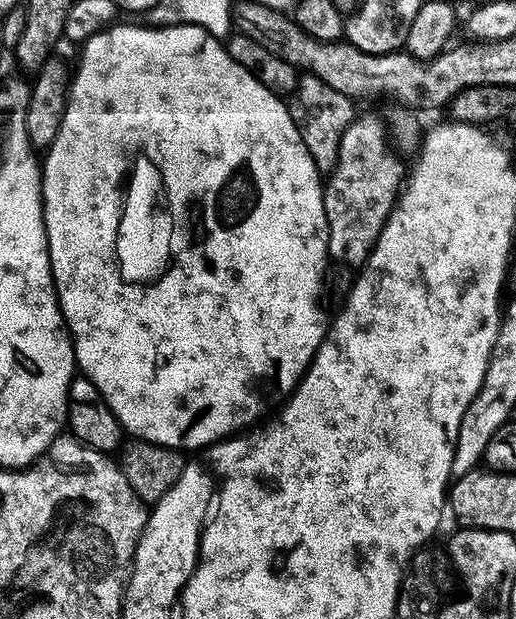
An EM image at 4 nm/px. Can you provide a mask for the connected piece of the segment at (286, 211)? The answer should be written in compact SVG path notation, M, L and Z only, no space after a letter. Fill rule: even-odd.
M120 23L97 31L91 39L87 39L85 43L81 44L82 56L78 59L78 68L75 66L72 71L64 117L60 121L60 133L56 133L56 141L52 141L52 145L45 152L46 163L44 159L41 164L42 216L46 222L50 268L54 278L54 288L58 294L58 304L62 310L62 321L70 333L70 338L74 340L74 361L77 370L88 381L92 381L92 385L96 385L96 389L100 389L104 401L112 409L112 413L116 413L123 432L144 443L173 447L186 453L194 450L197 452L199 449L211 447L213 443L257 424L263 418L261 415L274 402L277 404L279 401L285 400L290 392L298 386L298 382L310 367L314 354L318 352L318 346L326 339L328 314L326 315L325 309L322 308L324 276L328 266L328 221L324 213L324 197L322 196L324 179L318 174L316 161L312 161L312 157L308 153L308 145L304 145L304 141L300 137L300 129L296 129L296 125L292 121L289 106L279 96L273 95L264 85L260 85L260 81L256 81L256 77L252 77L252 73L248 73L248 69L244 69L244 65L236 65L236 61L232 61L232 57L226 51L226 43L219 36L208 33L203 27L197 27L191 23L178 23L174 27L165 25L137 27L134 23Z

